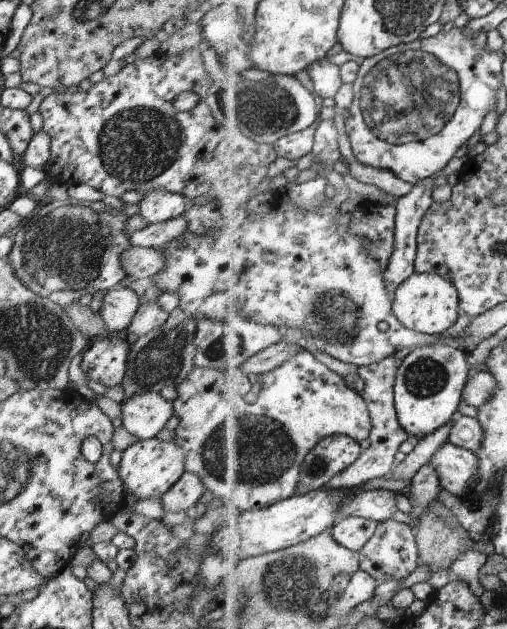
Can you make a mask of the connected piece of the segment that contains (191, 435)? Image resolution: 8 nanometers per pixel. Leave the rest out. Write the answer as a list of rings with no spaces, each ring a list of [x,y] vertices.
[[[306,350],[267,372],[248,388],[243,380],[225,375],[221,369],[192,366],[185,379],[178,382],[175,397],[170,401],[172,414],[178,418],[171,441],[181,448],[185,470],[201,480],[208,500],[222,503],[230,512],[274,506],[296,494],[306,455],[323,438],[348,435],[360,441],[373,432],[373,418],[366,399],[348,388],[342,378]]]

